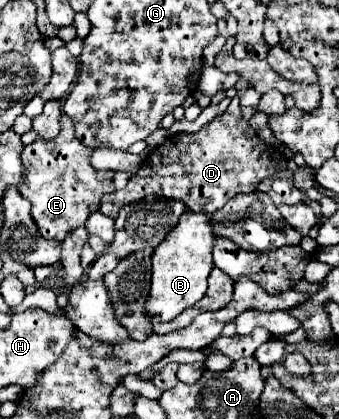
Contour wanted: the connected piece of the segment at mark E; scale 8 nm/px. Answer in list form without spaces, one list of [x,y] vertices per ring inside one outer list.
[[[67,114],[61,116],[61,132],[55,138],[37,138],[33,144],[23,148],[21,160],[25,166],[25,180],[17,186],[17,190],[31,202],[31,216],[37,222],[41,236],[61,242],[71,230],[85,224],[87,216],[97,210],[105,192],[115,190],[113,172],[91,168],[91,152],[91,148],[83,146],[75,138],[73,122]]]

